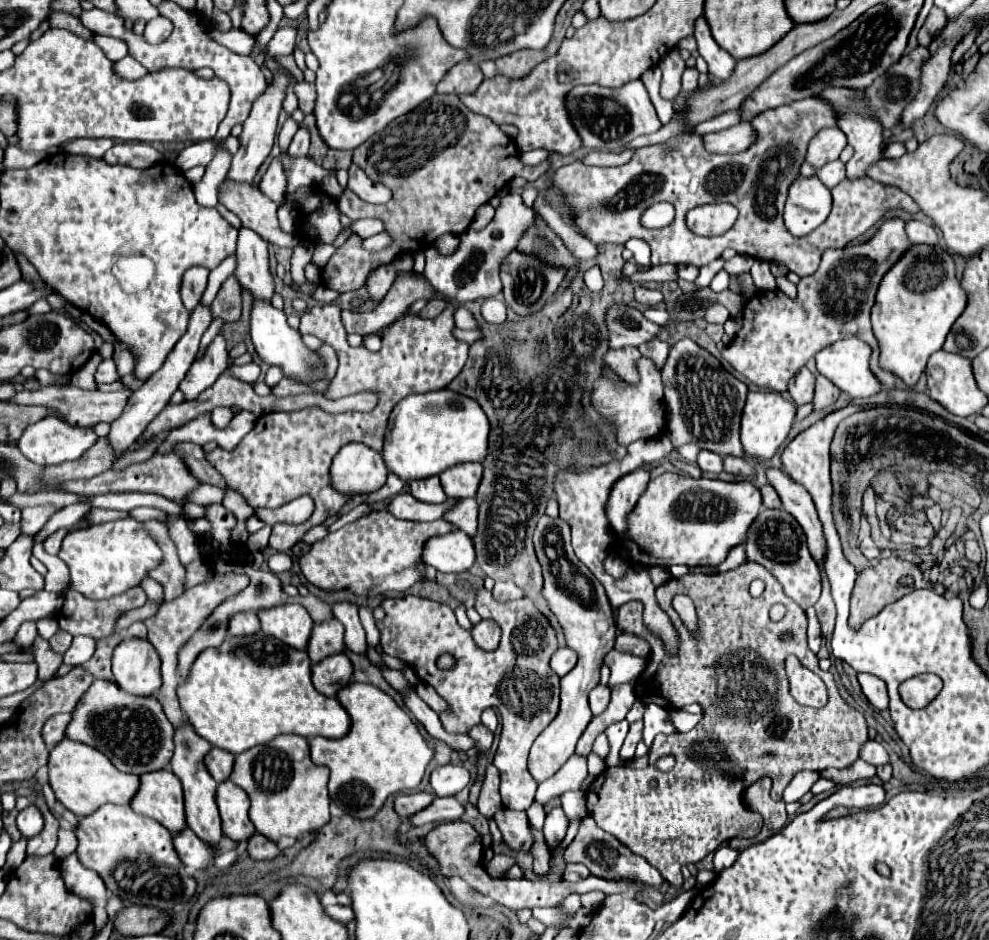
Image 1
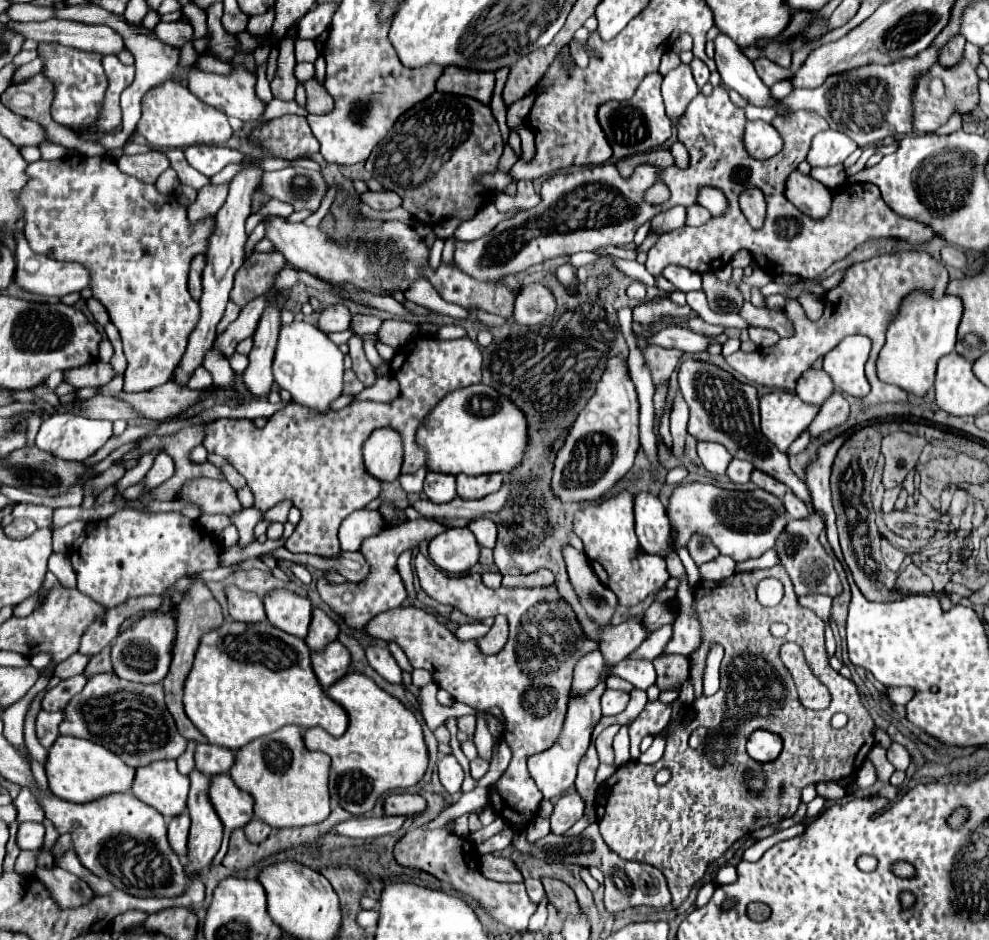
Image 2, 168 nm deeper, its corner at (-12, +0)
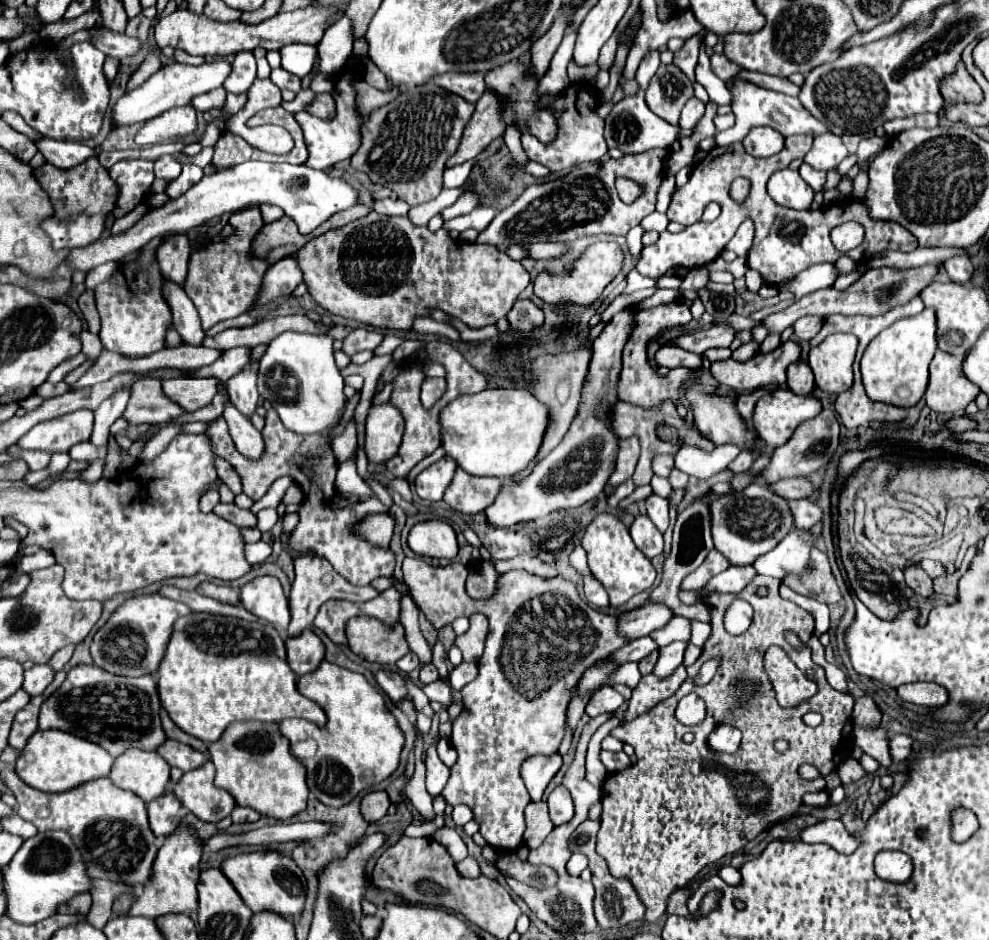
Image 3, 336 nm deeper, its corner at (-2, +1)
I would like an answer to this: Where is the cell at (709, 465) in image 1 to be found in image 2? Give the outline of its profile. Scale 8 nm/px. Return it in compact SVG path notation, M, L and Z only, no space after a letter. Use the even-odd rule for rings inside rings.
M731 459L729 467L727 467L727 477L733 481L733 483L747 483L749 481L749 475L753 471L753 465L749 461L741 461L741 459Z

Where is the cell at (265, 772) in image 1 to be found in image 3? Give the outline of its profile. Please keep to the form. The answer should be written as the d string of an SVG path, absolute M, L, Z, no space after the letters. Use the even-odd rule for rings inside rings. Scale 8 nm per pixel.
M233 722L221 740L209 744L211 760L217 768L215 786L233 794L237 806L249 806L263 816L287 820L307 806L309 788L305 784L305 766L289 752L289 740L281 736L275 722Z

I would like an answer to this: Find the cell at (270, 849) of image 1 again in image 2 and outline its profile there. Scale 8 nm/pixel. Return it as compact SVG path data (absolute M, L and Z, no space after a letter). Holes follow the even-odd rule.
M253 819L253 821L249 821L249 823L245 825L243 831L245 831L245 835L247 835L247 839L249 839L251 843L261 843L261 841L265 841L265 839L269 837L271 827L265 825L265 823L259 821L259 819Z

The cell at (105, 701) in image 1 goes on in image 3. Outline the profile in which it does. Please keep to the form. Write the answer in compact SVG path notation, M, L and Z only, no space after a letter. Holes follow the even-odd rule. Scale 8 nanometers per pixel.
M79 664L67 672L65 682L53 696L45 698L41 704L39 712L39 728L49 730L65 730L71 732L79 738L85 738L89 742L95 742L103 746L111 756L123 754L127 748L141 748L141 750L155 750L165 742L165 732L161 728L161 718L159 718L159 696L157 696L157 680L155 676L115 676L109 672L103 672L99 666L87 666Z

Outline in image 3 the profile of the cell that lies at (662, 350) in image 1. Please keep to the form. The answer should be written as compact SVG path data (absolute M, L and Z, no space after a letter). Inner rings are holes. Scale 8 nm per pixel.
M673 468L671 476L669 476L669 482L671 482L673 488L677 488L677 490L685 490L685 488L687 488L687 482L689 482L689 476Z

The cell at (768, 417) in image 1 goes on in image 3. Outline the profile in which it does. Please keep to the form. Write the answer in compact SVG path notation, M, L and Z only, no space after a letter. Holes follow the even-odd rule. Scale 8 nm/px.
M775 388L775 390L767 392L767 394L757 402L755 412L753 412L753 426L755 426L755 430L757 430L757 436L759 436L761 444L763 444L765 448L773 450L773 448L777 448L777 446L783 446L783 444L791 438L793 430L795 430L801 422L807 422L807 420L819 416L821 410L823 410L823 406L821 406L819 398L815 398L815 396L811 396L811 394L809 394L809 396L797 396L797 394L793 394L791 390L787 390L787 388Z

